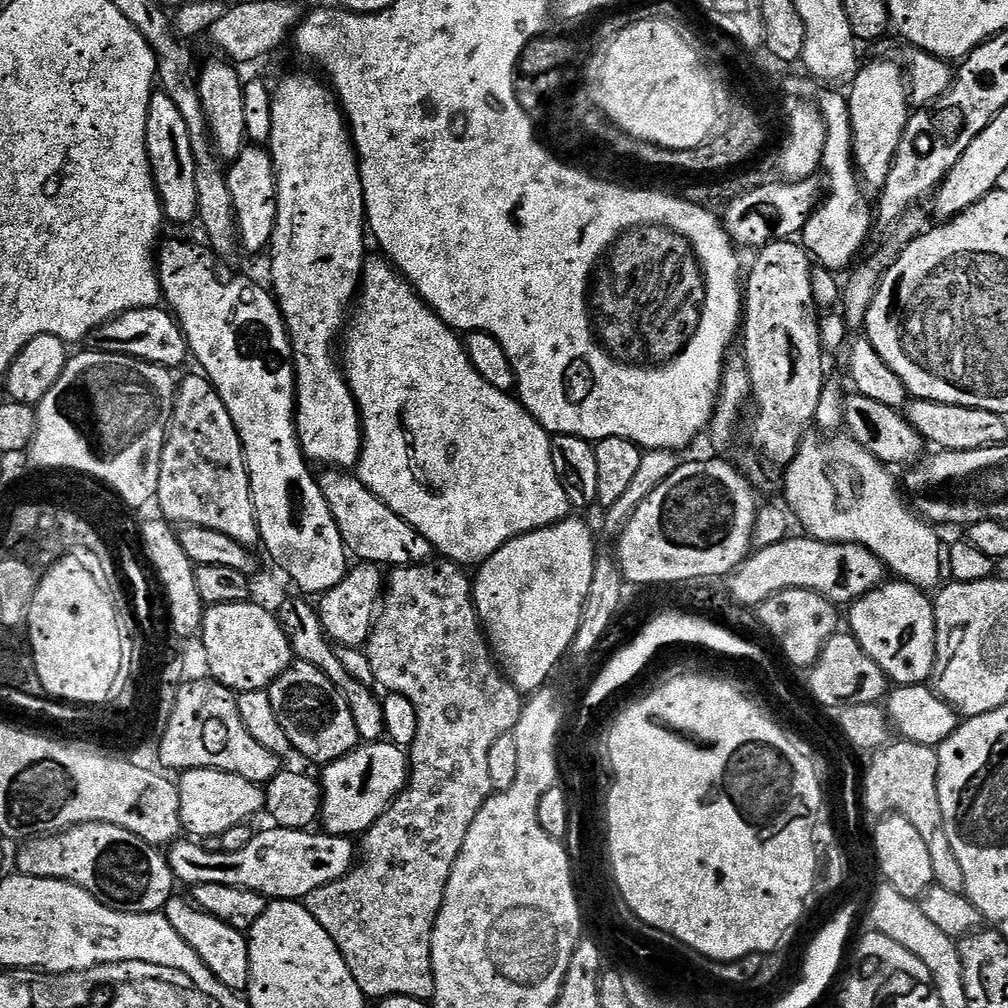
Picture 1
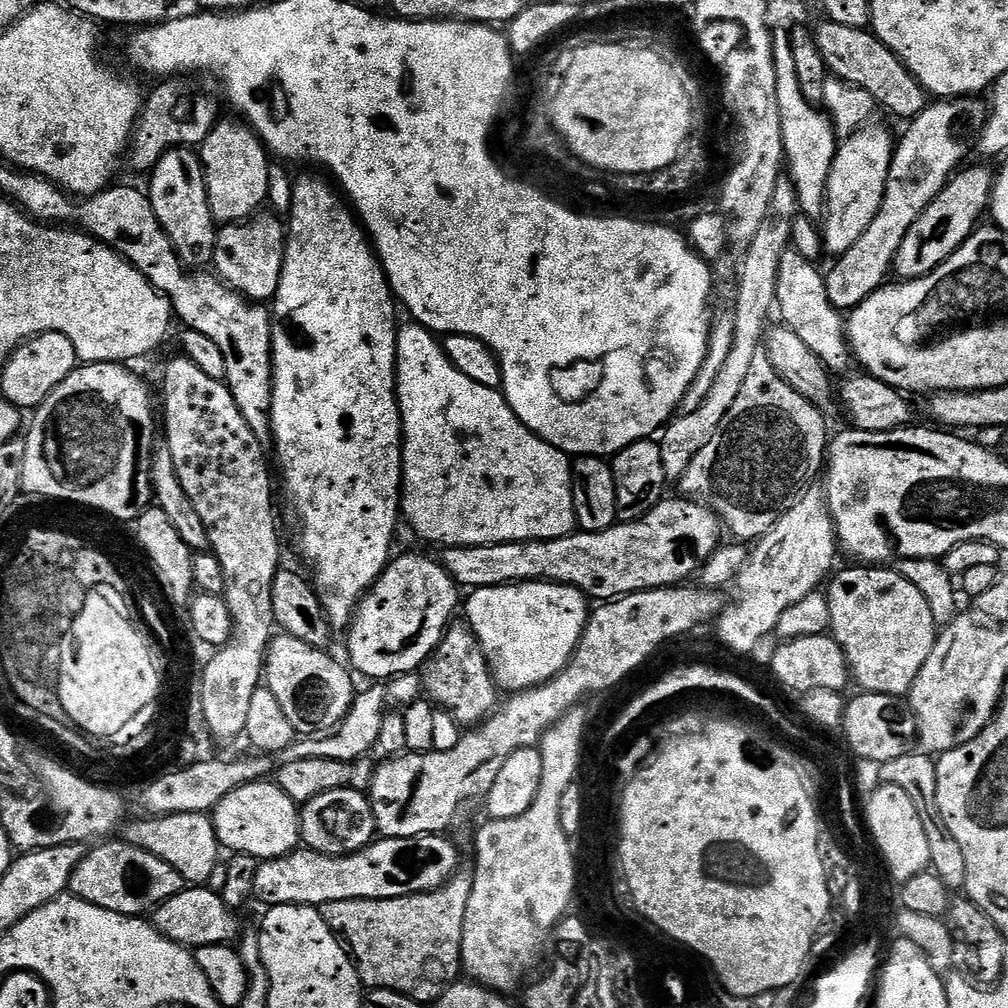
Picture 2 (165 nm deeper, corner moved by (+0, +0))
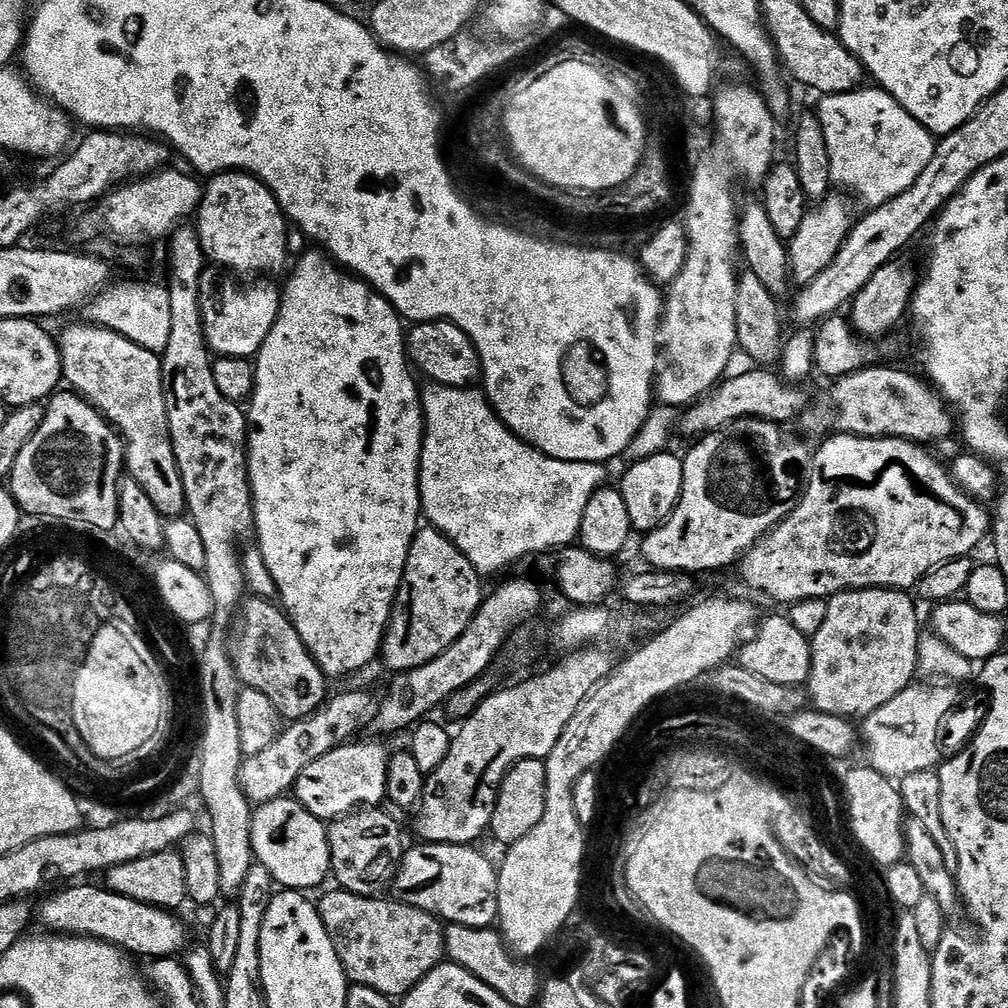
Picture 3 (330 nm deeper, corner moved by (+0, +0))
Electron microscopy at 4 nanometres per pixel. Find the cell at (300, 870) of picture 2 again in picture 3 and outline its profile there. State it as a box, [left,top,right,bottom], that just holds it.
[392,842,498,928]

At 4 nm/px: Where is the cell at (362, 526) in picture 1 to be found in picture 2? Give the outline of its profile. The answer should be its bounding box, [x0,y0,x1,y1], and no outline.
[442,498,722,602]

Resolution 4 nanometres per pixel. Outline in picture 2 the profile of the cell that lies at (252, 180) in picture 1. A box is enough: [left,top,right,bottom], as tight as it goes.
[211,215,285,302]

